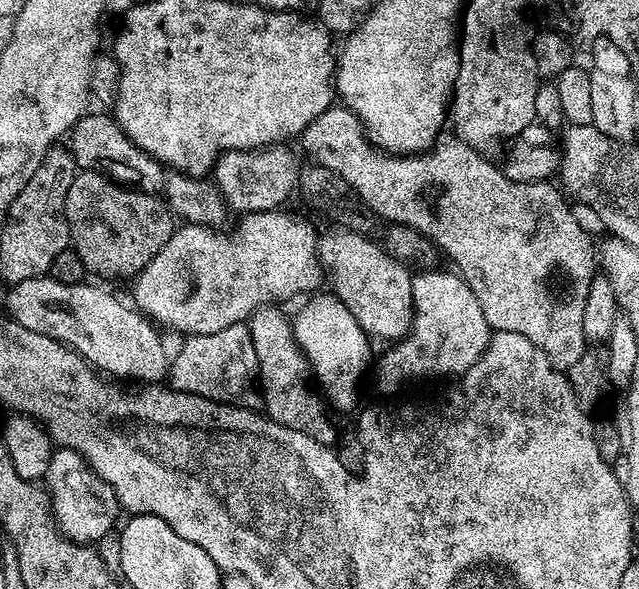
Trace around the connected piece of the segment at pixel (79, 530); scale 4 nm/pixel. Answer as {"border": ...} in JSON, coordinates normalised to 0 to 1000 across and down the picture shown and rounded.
{"border":[[[86,761],[75,786],[69,829],[75,839],[75,862],[97,910],[117,922],[153,922],[174,910],[177,898],[172,896],[188,873],[185,846],[163,829],[161,818],[119,764]]]}

